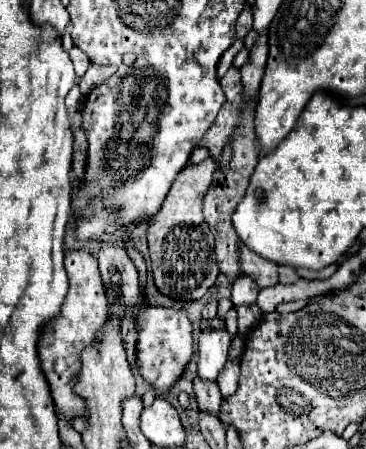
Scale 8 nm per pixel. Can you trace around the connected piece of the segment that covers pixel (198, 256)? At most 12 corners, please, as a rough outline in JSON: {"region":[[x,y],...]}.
{"region":[[214,161],[184,167],[148,223],[158,291],[200,301],[218,277],[202,199]]}

